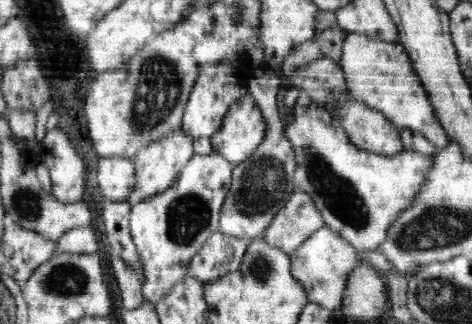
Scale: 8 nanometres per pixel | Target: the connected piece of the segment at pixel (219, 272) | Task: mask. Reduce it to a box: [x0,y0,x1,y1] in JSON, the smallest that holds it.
[188,232,247,283]

